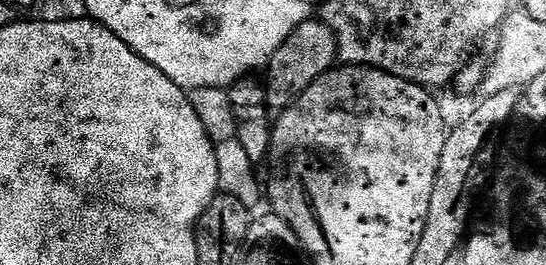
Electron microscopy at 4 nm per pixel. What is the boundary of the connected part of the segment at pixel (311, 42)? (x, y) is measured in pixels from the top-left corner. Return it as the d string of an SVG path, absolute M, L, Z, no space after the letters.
M320 19L302 23L279 47L268 63L264 77L267 103L271 110L281 111L292 105L314 81L331 70L339 56L339 43L333 31Z

